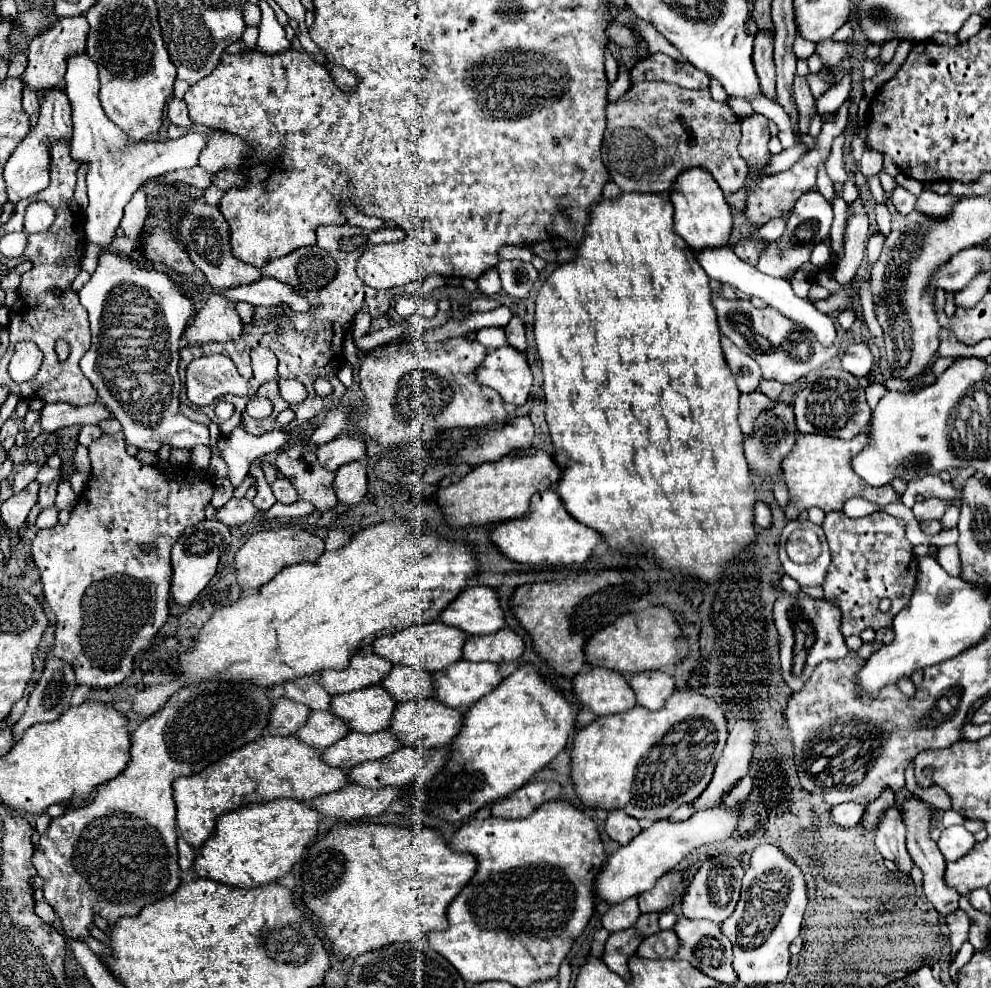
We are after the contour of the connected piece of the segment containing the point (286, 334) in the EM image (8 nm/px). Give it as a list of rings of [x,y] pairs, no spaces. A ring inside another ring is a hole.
[[[340,224],[340,226],[318,226],[316,230],[317,245],[319,248],[332,252],[336,264],[338,264],[338,274],[336,278],[324,286],[322,290],[316,290],[316,292],[300,292],[304,298],[308,298],[308,302],[312,304],[312,308],[308,312],[294,312],[290,306],[256,306],[254,308],[254,318],[250,324],[244,324],[242,328],[242,334],[240,338],[232,340],[232,342],[222,342],[222,344],[208,344],[208,346],[196,346],[196,348],[182,348],[180,350],[180,378],[182,378],[182,392],[180,392],[180,400],[182,404],[206,414],[210,420],[215,421],[220,426],[220,432],[224,436],[232,434],[232,430],[236,428],[242,428],[254,436],[260,436],[264,432],[268,432],[270,428],[280,428],[276,424],[276,414],[290,408],[296,418],[286,426],[286,430],[296,430],[300,428],[306,420],[318,416],[320,412],[326,412],[330,410],[340,398],[342,394],[346,392],[346,386],[338,380],[338,370],[344,362],[344,340],[348,336],[348,328],[352,326],[354,322],[354,316],[364,310],[368,312],[372,318],[378,318],[382,314],[388,312],[392,300],[398,296],[398,288],[390,288],[390,290],[376,290],[376,288],[370,288],[366,286],[358,276],[356,276],[356,260],[362,256],[364,248],[366,246],[358,246],[354,252],[344,252],[340,250],[340,240],[342,238],[352,238],[356,234],[366,234],[368,236],[368,242],[402,242],[404,240],[404,232],[400,228],[380,228],[380,230],[364,230],[364,228],[356,228],[356,226],[350,226],[350,224]],[[256,346],[264,346],[268,350],[272,350],[278,358],[278,378],[294,378],[298,382],[302,382],[306,388],[308,388],[308,396],[304,402],[300,404],[288,404],[282,396],[280,396],[280,386],[278,386],[278,380],[272,380],[272,382],[264,382],[258,392],[254,394],[254,398],[268,398],[274,406],[274,412],[268,416],[268,418],[262,418],[262,420],[254,420],[250,418],[244,410],[246,410],[246,404],[252,400],[250,396],[221,396],[216,401],[226,400],[226,402],[232,402],[234,404],[234,414],[230,420],[222,422],[216,419],[213,411],[213,403],[208,406],[194,406],[186,398],[186,388],[184,388],[184,372],[186,372],[186,366],[198,358],[198,356],[208,356],[208,354],[224,354],[228,358],[232,358],[232,362],[236,364],[238,372],[244,376],[244,378],[252,378],[252,362],[250,362],[250,350],[256,348]],[[316,378],[326,378],[332,382],[334,386],[334,392],[332,396],[328,398],[318,398],[312,390],[312,382]]]

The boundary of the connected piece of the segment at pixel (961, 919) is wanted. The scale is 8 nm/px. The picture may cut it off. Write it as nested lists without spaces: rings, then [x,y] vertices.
[[[958,910],[956,914],[946,916],[946,924],[950,928],[950,942],[952,942],[952,956],[960,950],[960,946],[968,940],[968,928],[970,928],[970,918],[966,912]]]

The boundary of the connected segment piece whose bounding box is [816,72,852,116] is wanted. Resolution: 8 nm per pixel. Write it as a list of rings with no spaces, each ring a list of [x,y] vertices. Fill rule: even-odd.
[[[846,72],[840,82],[836,82],[830,90],[826,90],[818,100],[816,100],[817,112],[820,116],[828,116],[834,110],[840,108],[840,104],[848,98],[848,92],[852,88],[852,72]]]

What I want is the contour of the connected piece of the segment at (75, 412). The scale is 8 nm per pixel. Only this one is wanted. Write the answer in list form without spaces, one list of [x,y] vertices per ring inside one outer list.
[[[56,402],[56,404],[46,404],[40,410],[38,422],[44,434],[52,434],[64,426],[98,424],[100,420],[106,418],[110,418],[110,412],[100,402],[94,402],[90,406],[66,406],[64,402]]]

